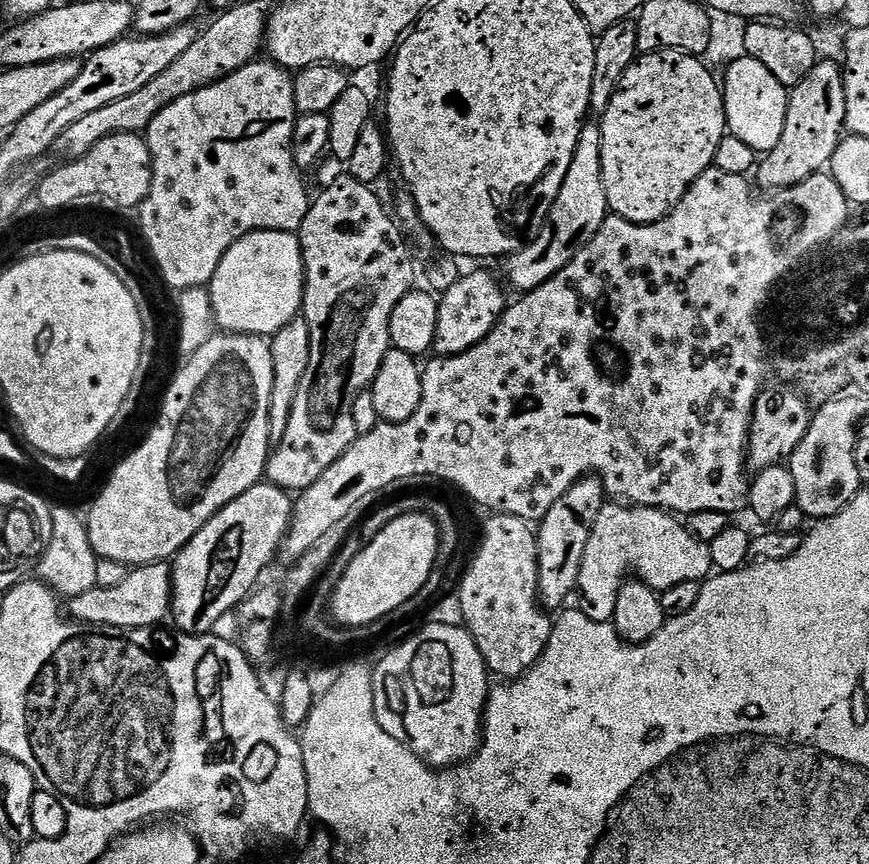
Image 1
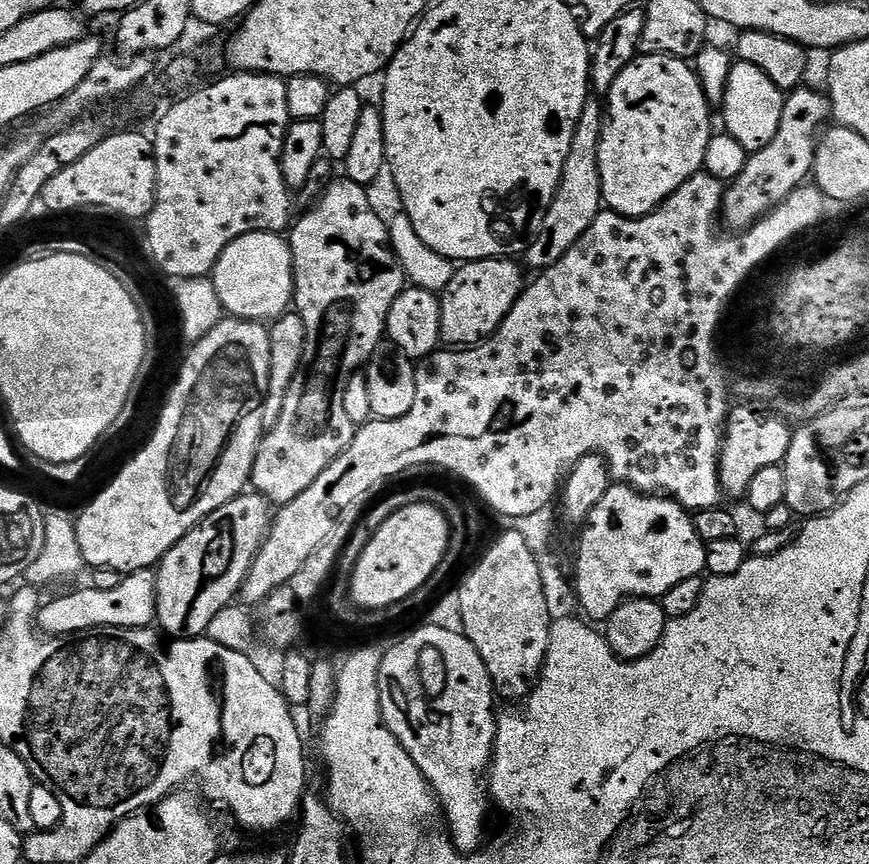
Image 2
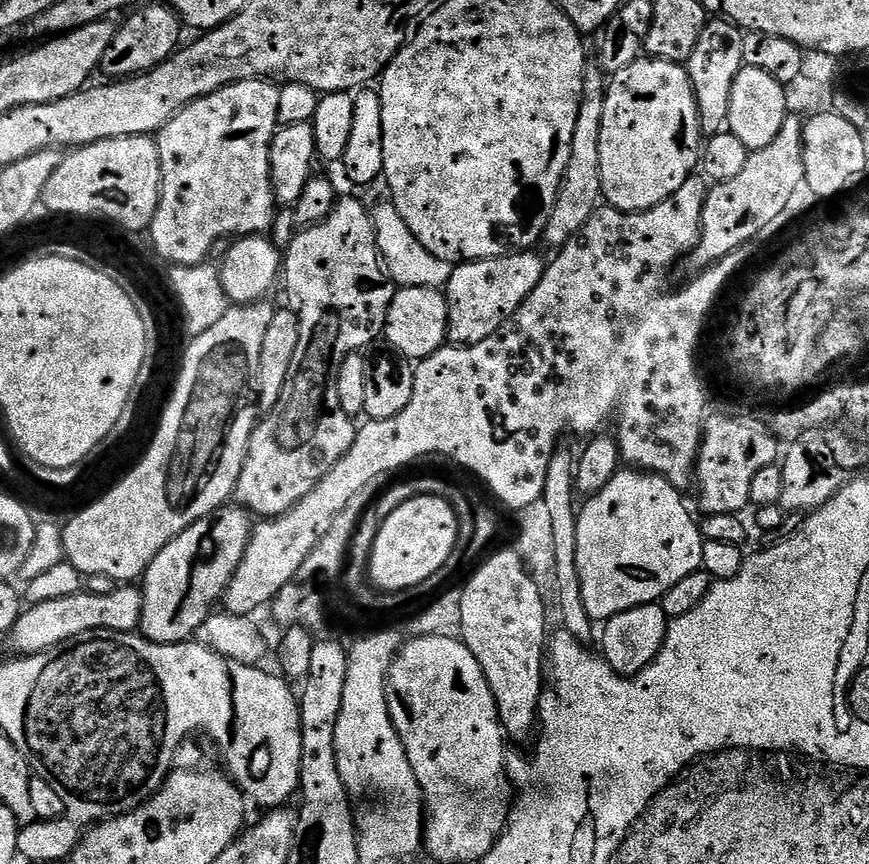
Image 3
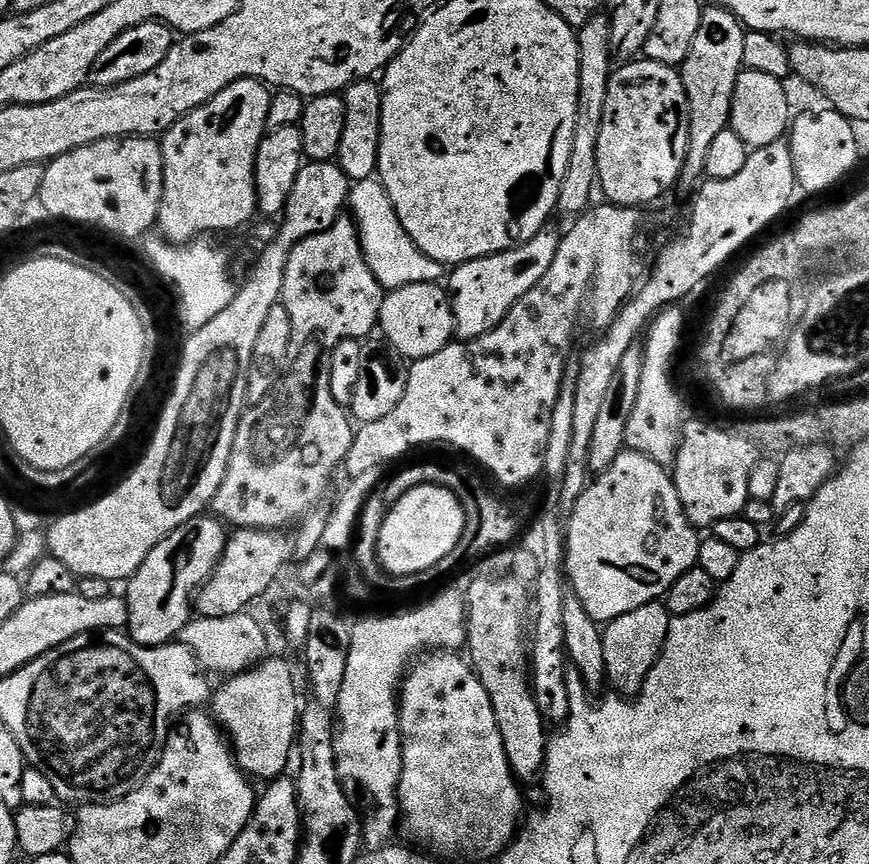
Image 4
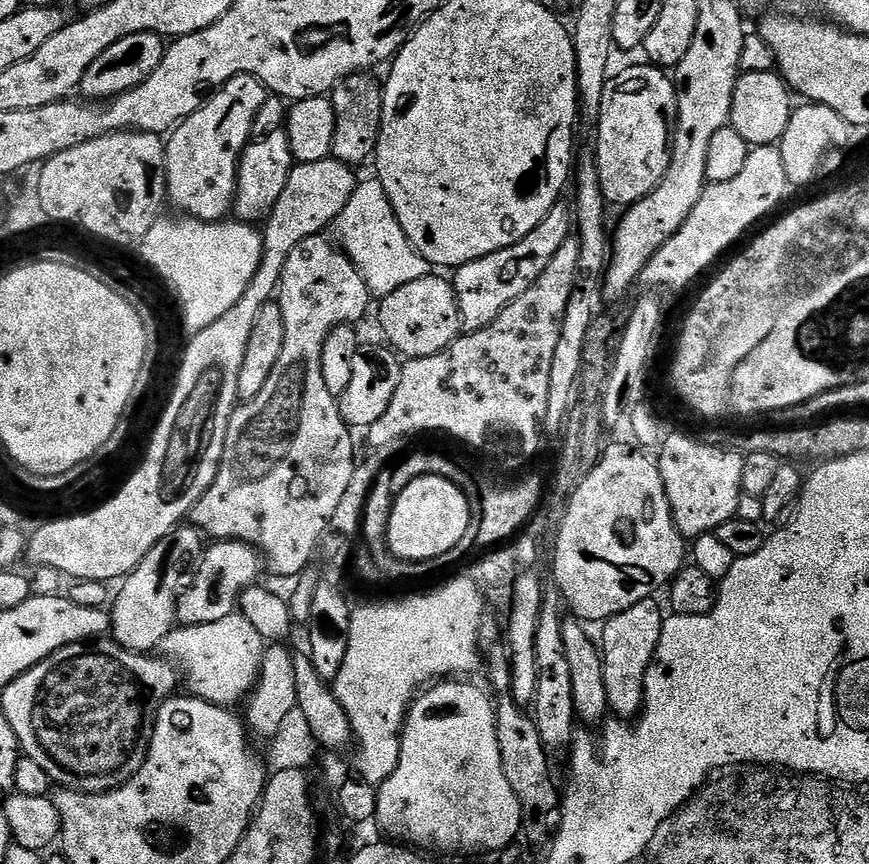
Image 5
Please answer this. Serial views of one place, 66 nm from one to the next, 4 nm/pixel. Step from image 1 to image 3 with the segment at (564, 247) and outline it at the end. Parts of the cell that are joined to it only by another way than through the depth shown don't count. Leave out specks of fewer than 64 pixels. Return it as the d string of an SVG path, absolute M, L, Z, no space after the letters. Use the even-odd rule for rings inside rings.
M592 62L585 67L582 82L582 98L578 110L578 122L574 122L574 142L570 142L570 162L566 162L564 180L560 183L558 198L550 214L550 222L544 228L543 243L553 250L563 248L602 204L602 158L598 158L598 142L602 134L602 110L606 110L608 85L606 74L599 63Z

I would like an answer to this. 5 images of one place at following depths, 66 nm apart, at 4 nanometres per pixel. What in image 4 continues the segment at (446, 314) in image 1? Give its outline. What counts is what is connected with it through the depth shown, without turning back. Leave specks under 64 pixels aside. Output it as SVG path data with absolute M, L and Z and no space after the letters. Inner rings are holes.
M551 230L539 232L530 242L520 244L509 252L499 252L493 256L483 256L465 264L453 267L446 280L446 288L452 301L452 313L456 319L455 335L461 341L482 338L494 330L510 314L510 310L538 282L542 274L550 270L550 265L558 254L560 236Z

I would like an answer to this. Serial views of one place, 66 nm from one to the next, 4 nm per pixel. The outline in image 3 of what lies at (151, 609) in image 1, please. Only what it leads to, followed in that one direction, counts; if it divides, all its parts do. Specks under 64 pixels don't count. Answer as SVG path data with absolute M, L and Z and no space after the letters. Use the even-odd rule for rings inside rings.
M118 586L114 594L90 595L81 590L76 596L44 601L25 607L16 619L10 633L13 653L32 656L36 652L45 652L56 648L64 641L93 632L95 628L105 628L115 632L136 632L140 627L142 614L141 589L136 586Z

